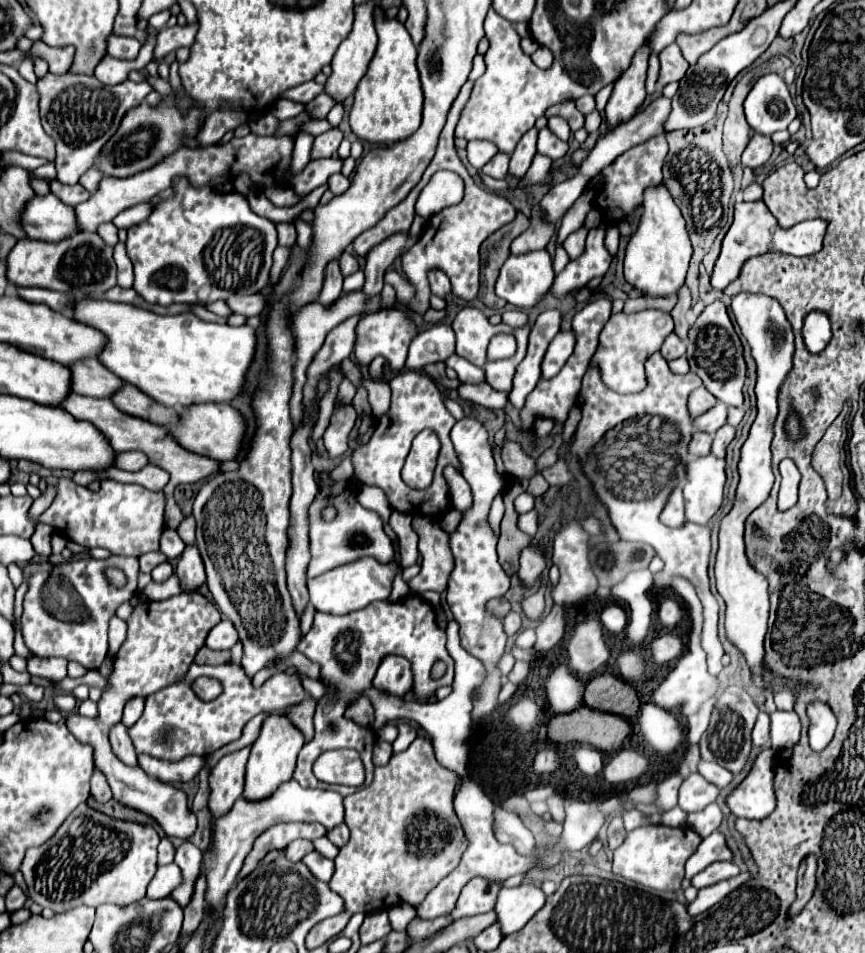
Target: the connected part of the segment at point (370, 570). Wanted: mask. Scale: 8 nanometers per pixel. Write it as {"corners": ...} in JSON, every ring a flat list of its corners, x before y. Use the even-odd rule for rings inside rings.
{"corners":[[365,557,365,559,357,559,353,563,341,565,337,569,331,569,331,571,319,575,317,579,309,579,307,587,309,587,311,603,317,611,343,615,343,613,363,609,373,601,389,599,397,573,399,573,397,559,394,558,389,563,377,563,377,559,373,559,373,557]]}

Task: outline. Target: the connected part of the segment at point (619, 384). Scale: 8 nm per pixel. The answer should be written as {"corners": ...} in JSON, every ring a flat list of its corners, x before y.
{"corners":[[647,309,637,313,615,313,603,327,599,335,597,351,591,359,591,365,595,365,601,373,601,381,605,387,620,394,631,394,641,391,645,387,645,371,643,365,649,359,649,355,657,353,661,349,661,343,667,339,667,335,673,331,673,319,669,313,659,309]]}

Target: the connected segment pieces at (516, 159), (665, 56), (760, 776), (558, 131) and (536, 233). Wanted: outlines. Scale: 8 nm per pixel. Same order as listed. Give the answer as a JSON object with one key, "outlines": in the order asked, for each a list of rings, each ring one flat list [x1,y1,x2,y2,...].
{"outlines":[[[533,127,529,133,525,133,525,135,521,137,521,141,517,143,515,151,511,153,509,177,521,179,521,177,527,173,527,169,529,169,529,165,531,165,535,153,537,153,535,145,537,145,537,129]],[[673,43,667,49,661,51,661,87,665,87,667,83,673,81,681,81,685,77,685,71,689,69,689,63,683,59,679,47]],[[763,749,753,763,747,779,727,797,733,815,745,819,765,819,777,805,773,787,775,751]],[[551,117,547,127,549,127,559,139,569,139,569,125,567,125,565,119,561,119,561,117]],[[533,205,533,217,531,217,531,227,521,233,513,243,511,243,511,253,513,255,525,255,529,251,539,251,545,249,549,239,553,237,555,227,545,225,541,219,541,211,537,205]]]}

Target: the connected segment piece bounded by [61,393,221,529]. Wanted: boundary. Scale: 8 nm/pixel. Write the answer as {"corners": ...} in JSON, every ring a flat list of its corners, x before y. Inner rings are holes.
{"corners":[[71,393,63,403,61,403,61,409,69,411,75,419,83,419,83,421,89,421,93,423,111,443,111,447,115,451,143,451,147,453,149,457,149,463,155,463,157,467,169,471,171,475,171,481,169,485,166,485,163,489,167,503,165,508,165,523,168,528,177,529,180,522,183,520,184,515,181,509,177,505,173,498,173,491,179,483,197,483,197,481,203,481,203,479,209,479,211,475,219,473,221,469,221,463,217,459,209,459,205,455,197,455,193,451,187,451,185,447,181,447,175,437,161,425,153,425,145,419,139,419,139,417,133,417,133,415,127,415,123,411,119,411,111,399,95,399,95,397,85,397,85,395,77,395,77,393]]}

